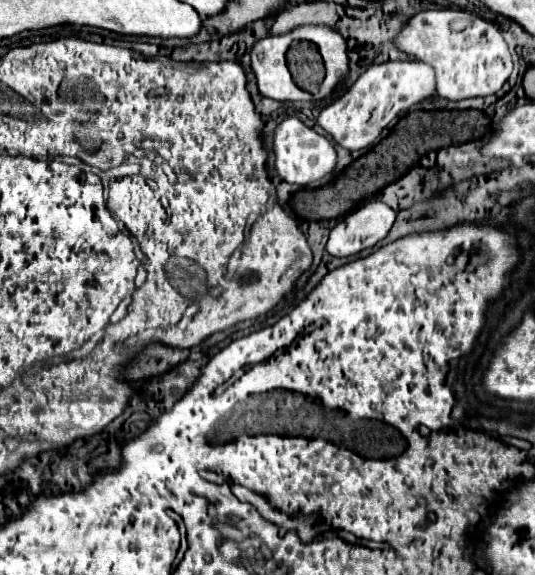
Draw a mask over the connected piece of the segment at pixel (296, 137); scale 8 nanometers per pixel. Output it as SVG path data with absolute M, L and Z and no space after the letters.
M294 116L280 122L278 128L274 130L272 152L274 152L274 168L276 168L278 176L282 180L286 180L288 184L310 186L312 182L328 176L336 166L336 150L334 150L332 142L328 138L320 136L316 130L302 124Z

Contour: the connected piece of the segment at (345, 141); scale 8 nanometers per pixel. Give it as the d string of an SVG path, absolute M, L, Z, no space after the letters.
M374 64L370 66L334 104L326 106L318 116L318 126L326 130L336 144L346 150L362 150L372 146L380 132L406 108L436 94L434 70L428 64Z

